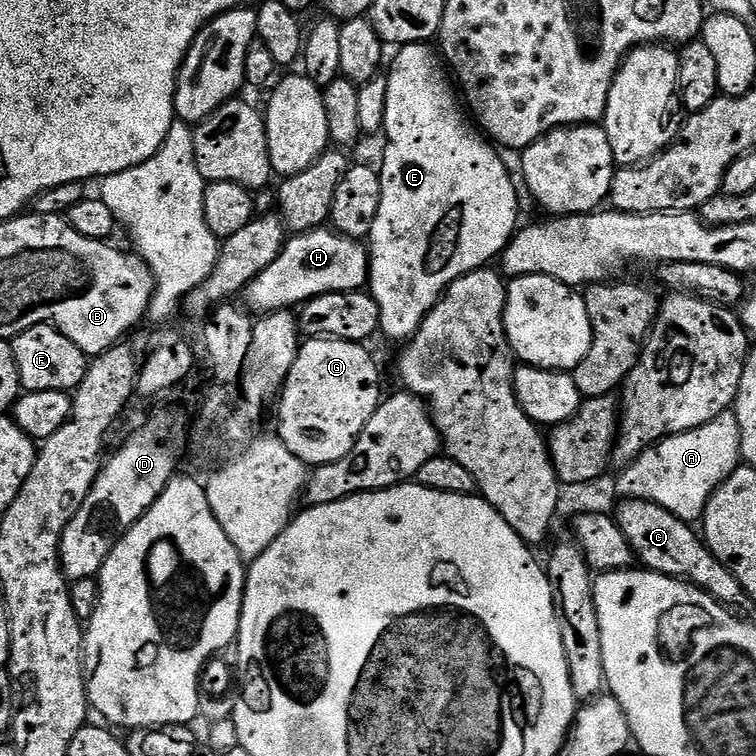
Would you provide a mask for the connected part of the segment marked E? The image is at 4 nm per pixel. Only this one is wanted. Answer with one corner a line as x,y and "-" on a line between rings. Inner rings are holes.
428,42
423,44
406,44
397,52
400,53
393,60
391,57
390,67
386,72
388,82
386,86
386,118
384,119
382,136
383,139
388,139
388,145
384,148
384,161
378,164
380,181
382,182
382,202
378,202
378,218
374,218
372,233
366,238
366,247
369,251
367,287
372,293
374,302
378,302
380,332
383,335
388,335
392,340
408,342
419,332
422,322
428,317
432,307
440,301
440,297
444,295
445,290
459,276
465,276
475,272
478,268
491,265
493,263
492,259
495,256
497,259
503,253
505,246
508,245
508,241
516,235
521,221
519,222
520,200
516,197
516,184
512,181
512,176
508,173
508,168
504,165
503,158
499,156
501,153
471,123
468,125
464,121
465,109
462,107
461,97
458,95
457,89
450,79
449,69
446,67
441,53

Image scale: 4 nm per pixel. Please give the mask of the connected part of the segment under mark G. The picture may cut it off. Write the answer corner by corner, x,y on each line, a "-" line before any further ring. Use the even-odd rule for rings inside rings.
308,338
301,343
300,353
286,378
278,397
280,404
280,441
309,466
333,464
350,454
356,439
362,434
366,422
378,410
382,399
380,393
380,368
376,360
367,352
363,343
354,340
334,340
331,338

